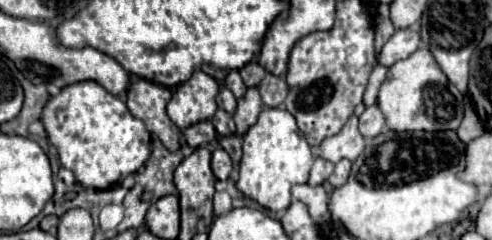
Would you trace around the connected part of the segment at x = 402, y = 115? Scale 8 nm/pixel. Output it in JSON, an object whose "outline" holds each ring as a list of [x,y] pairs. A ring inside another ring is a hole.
{"outline":[[[427,47],[417,49],[407,59],[401,59],[389,67],[387,79],[379,89],[377,105],[385,115],[387,127],[393,131],[457,129],[463,117],[463,95],[449,91],[449,81]]]}

